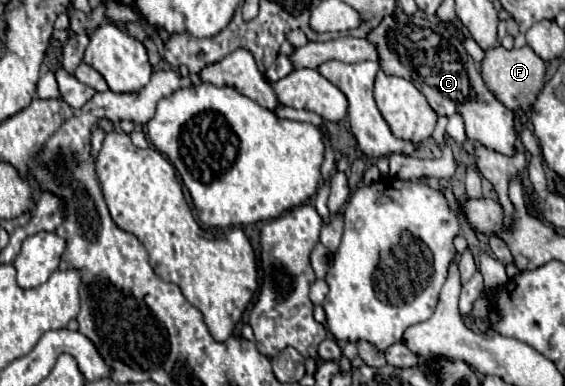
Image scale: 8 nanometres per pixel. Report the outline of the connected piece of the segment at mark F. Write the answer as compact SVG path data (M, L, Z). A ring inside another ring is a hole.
M496 45L484 51L484 59L480 63L480 75L484 79L484 85L494 93L498 101L506 105L506 109L514 113L520 113L520 111L528 113L532 103L536 101L538 91L544 85L546 67L548 63L542 61L528 45L522 49L510 49L510 51L506 51L502 45Z

